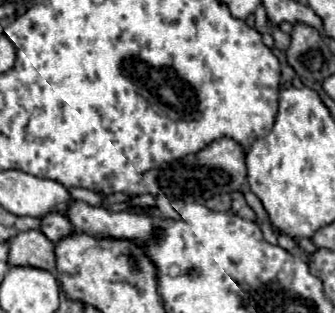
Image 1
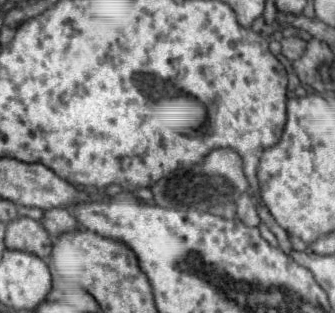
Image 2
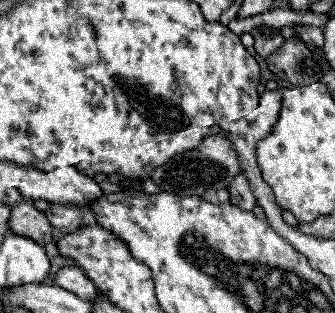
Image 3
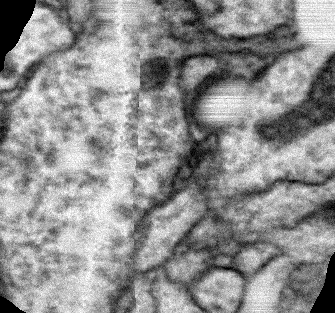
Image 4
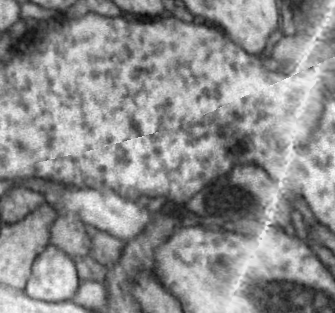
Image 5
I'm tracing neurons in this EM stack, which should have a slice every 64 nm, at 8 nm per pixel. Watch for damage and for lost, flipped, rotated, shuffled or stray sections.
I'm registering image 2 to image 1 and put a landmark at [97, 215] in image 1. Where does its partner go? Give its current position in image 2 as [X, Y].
[89, 205]

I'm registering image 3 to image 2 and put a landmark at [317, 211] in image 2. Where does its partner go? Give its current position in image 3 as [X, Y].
[315, 196]

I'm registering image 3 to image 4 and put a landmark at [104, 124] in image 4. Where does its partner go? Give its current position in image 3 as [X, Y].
[145, 80]

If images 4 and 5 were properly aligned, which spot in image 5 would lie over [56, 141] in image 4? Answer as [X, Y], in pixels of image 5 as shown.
[155, 72]

